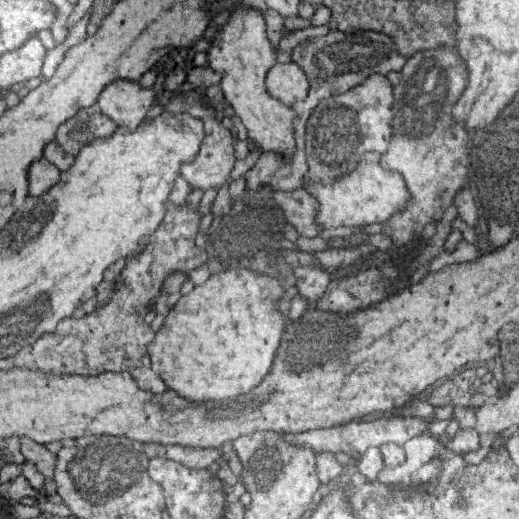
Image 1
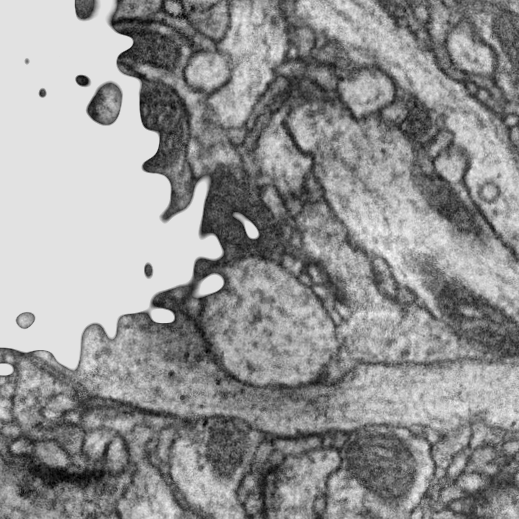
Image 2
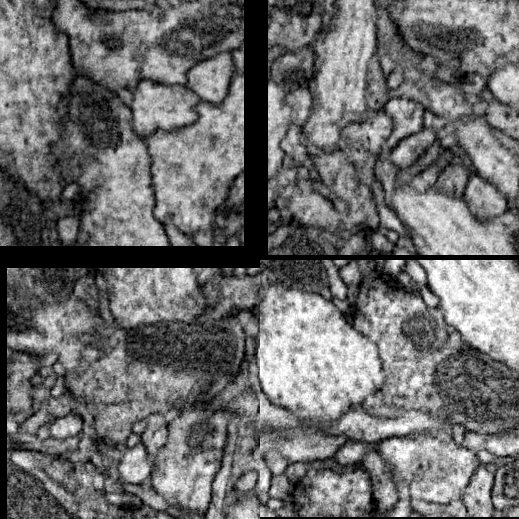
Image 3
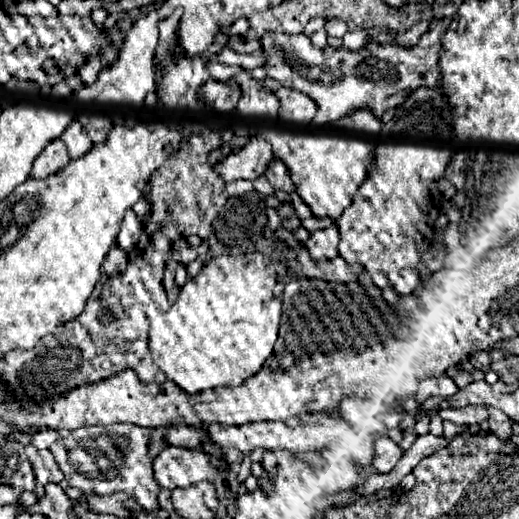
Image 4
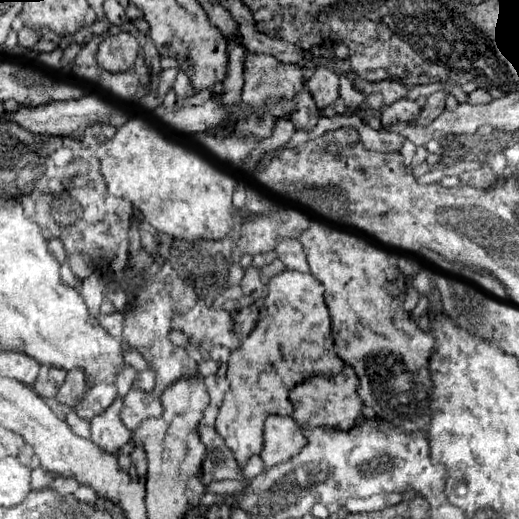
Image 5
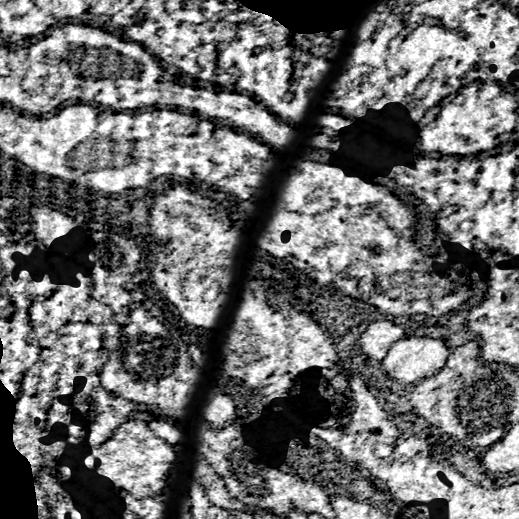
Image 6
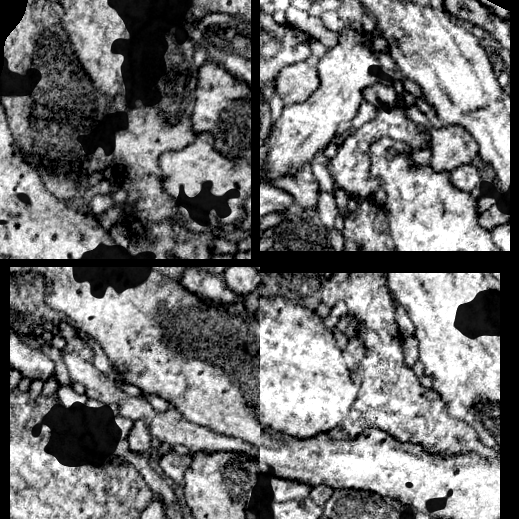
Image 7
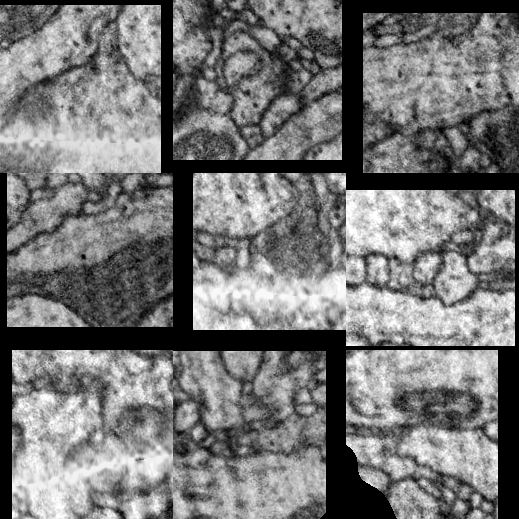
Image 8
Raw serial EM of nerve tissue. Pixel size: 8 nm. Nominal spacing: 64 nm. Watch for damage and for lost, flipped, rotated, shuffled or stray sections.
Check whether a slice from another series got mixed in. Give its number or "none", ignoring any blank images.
6

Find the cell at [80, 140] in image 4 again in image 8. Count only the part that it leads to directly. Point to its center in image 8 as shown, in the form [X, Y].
[376, 267]

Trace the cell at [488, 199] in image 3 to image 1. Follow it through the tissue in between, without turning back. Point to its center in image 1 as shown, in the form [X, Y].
[42, 175]

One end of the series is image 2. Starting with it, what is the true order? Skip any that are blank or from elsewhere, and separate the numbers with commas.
2, 1, 7, 8, 4, 5, 3

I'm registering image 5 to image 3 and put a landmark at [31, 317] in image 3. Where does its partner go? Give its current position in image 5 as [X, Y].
[443, 223]

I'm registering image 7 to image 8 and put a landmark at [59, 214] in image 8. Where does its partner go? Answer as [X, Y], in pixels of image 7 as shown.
[194, 429]

